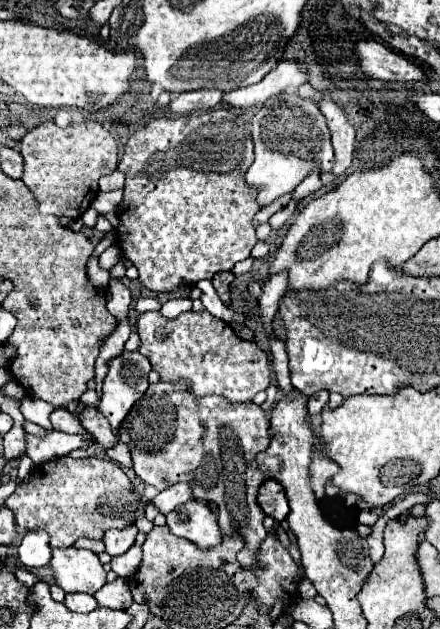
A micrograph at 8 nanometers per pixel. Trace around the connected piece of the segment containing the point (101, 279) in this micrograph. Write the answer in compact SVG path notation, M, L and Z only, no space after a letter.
M94 255L88 261L88 277L96 287L102 287L102 289L108 287L108 271L98 265L98 255Z

